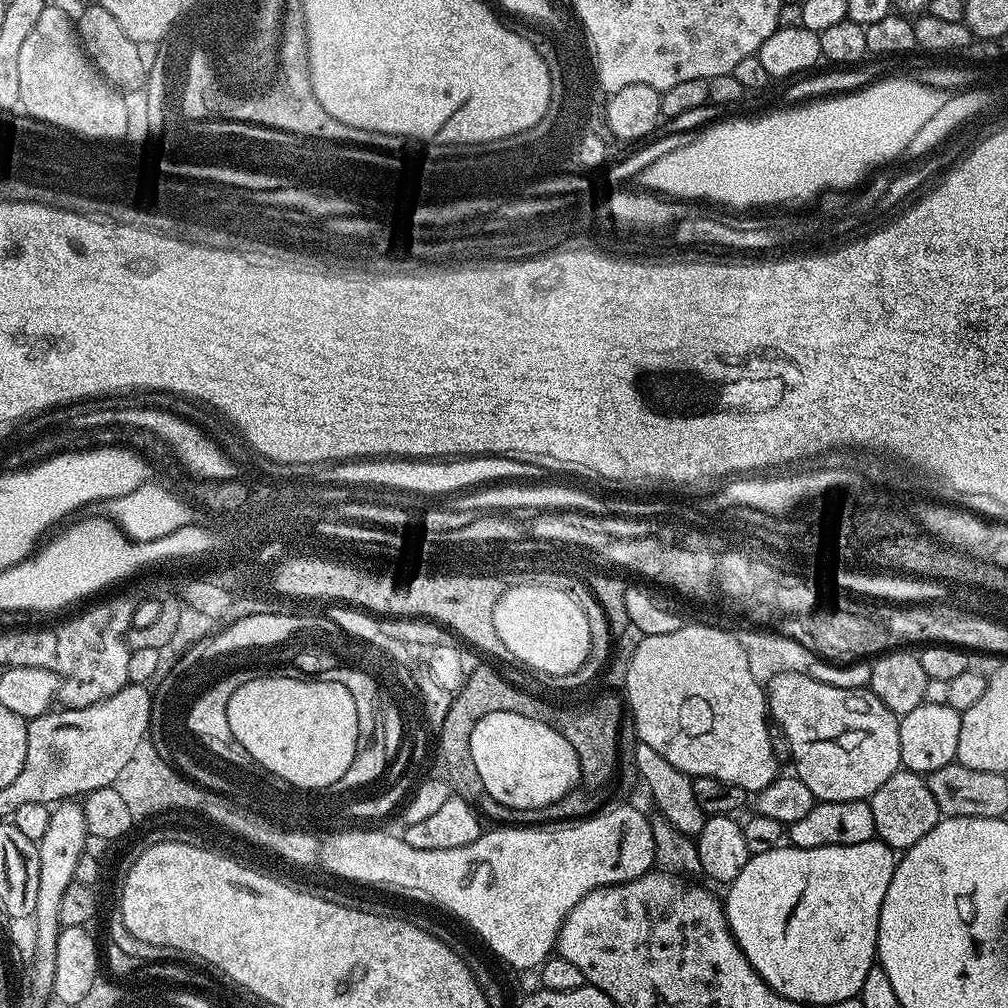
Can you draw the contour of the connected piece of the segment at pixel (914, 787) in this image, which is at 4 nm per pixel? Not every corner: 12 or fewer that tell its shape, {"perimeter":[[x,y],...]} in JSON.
{"perimeter":[[905,768],[868,801],[877,839],[898,852],[942,816],[925,777]]}

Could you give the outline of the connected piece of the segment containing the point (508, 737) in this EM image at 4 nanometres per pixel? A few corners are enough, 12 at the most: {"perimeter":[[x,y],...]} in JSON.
{"perimeter":[[521,714],[488,716],[470,755],[503,804],[545,808],[581,779],[576,749]]}

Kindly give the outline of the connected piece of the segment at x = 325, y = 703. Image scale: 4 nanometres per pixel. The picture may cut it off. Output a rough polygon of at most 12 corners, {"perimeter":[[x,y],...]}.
{"perimeter":[[272,674],[230,702],[236,737],[288,780],[348,768],[347,690]]}

